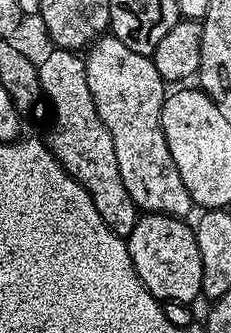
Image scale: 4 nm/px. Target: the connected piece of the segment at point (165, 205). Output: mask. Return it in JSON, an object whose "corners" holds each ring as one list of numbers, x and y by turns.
{"corners":[[105,33,87,48,83,60,98,117,102,117,102,125,106,125,110,133,110,141,114,141,118,170,134,205,144,213,188,217,194,211,194,204,186,185,182,185,178,165,174,165,174,157,170,157,160,128,166,84,151,58,126,49,115,35]]}

